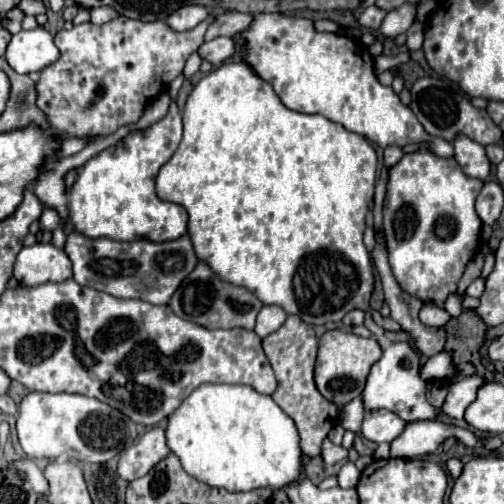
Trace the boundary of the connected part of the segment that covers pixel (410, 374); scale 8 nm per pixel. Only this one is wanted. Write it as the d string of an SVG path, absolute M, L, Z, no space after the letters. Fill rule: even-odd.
M393 342L383 350L383 356L373 364L367 386L363 390L365 410L391 410L405 422L415 420L431 420L435 416L435 408L425 398L425 380L421 378L421 352L413 348L409 342Z

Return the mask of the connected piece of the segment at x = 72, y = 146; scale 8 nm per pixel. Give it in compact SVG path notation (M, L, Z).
M69 138L63 140L59 151L57 151L57 157L71 156L81 151L87 144L86 138Z

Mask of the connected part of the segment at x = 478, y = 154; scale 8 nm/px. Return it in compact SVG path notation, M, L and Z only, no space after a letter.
M457 136L453 146L455 146L455 158L467 176L479 178L479 180L485 180L489 176L491 164L489 164L489 160L485 156L485 148L481 144L477 144L475 140L471 140L467 136Z

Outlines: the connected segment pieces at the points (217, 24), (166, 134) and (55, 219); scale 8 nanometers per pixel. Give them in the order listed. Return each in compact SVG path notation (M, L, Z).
M225 12L213 18L205 32L205 40L213 40L217 36L235 36L243 32L251 24L251 14L241 12Z
M179 76L177 80L173 80L169 84L169 96L171 96L171 106L165 118L157 120L153 126L145 128L145 130L131 130L129 136L125 136L117 146L105 148L103 152L99 152L97 156L93 156L79 172L75 184L71 186L69 192L69 220L75 226L77 232L81 232L87 238L111 238L111 240L137 240L137 238L145 238L151 242L167 242L167 240L177 240L179 236L183 236L187 232L187 210L179 204L173 202L165 202L157 196L153 180L157 176L157 170L173 156L173 152L177 150L179 142L181 142L181 112L177 108L177 92L183 84L183 76Z
M45 208L43 216L39 220L39 226L41 226L41 230L51 230L51 232L55 228L59 228L59 216L57 216L57 212L53 212L51 208Z

